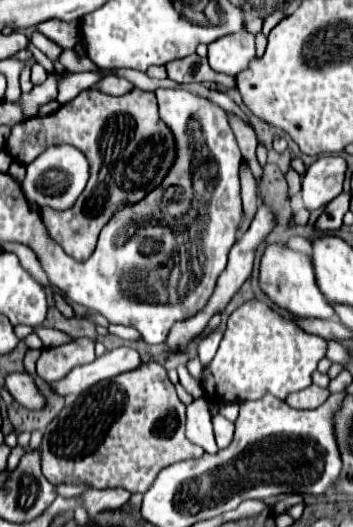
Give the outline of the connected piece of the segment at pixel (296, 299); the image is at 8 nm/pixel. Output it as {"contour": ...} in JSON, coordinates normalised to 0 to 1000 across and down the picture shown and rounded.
{"contour":[[[824,450],[805,463],[756,463],[734,497],[734,546],[790,584],[847,603],[949,603],[949,588],[898,546],[878,486],[881,465],[856,450]]]}

